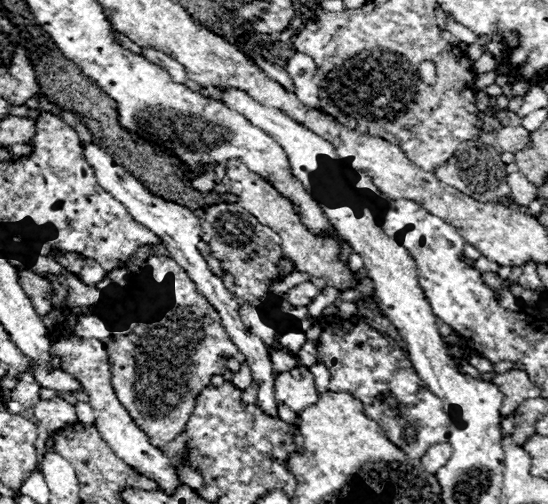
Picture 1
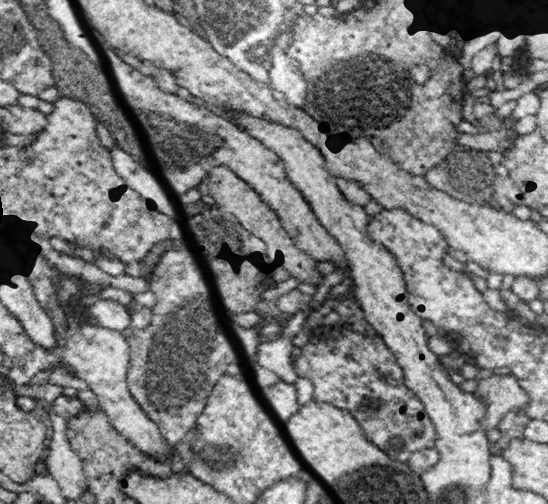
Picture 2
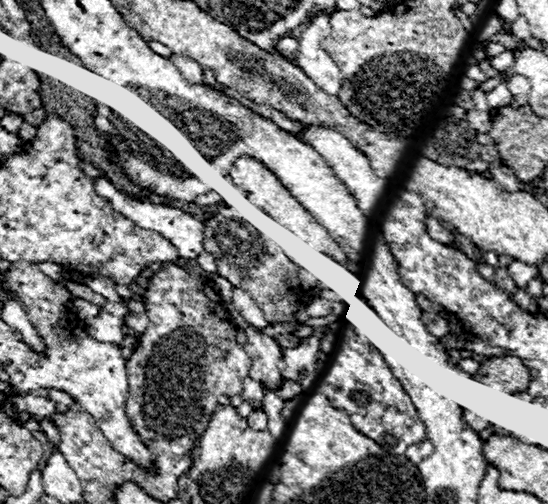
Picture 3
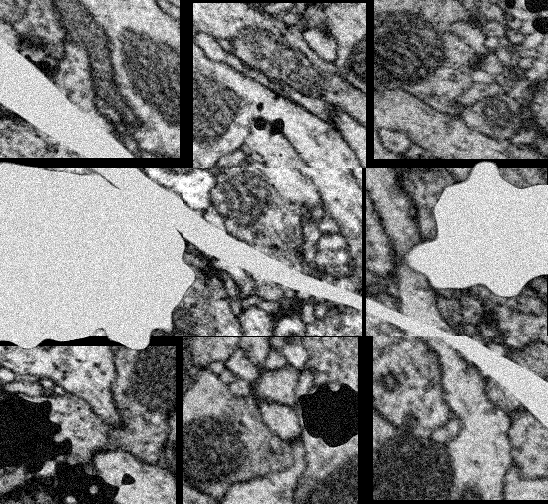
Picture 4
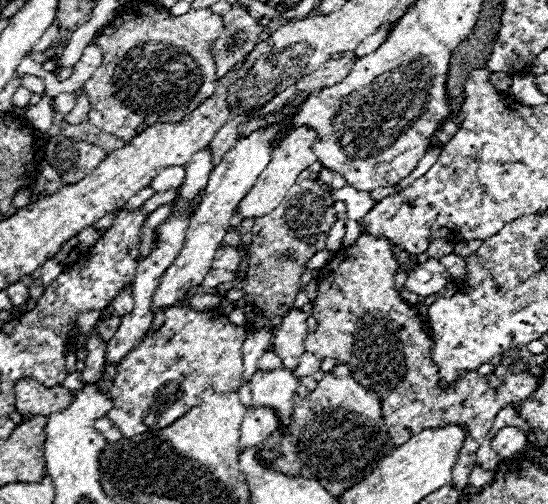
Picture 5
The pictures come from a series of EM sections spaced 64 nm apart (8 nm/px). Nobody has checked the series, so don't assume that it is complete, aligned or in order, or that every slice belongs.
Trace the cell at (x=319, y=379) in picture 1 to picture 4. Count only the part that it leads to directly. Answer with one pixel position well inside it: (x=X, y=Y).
(x=305, y=384)

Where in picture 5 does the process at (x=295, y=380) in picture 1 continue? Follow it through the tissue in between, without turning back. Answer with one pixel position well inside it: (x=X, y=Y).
(x=275, y=389)

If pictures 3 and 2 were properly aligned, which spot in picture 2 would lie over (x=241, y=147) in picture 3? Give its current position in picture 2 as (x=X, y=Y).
(x=215, y=156)

